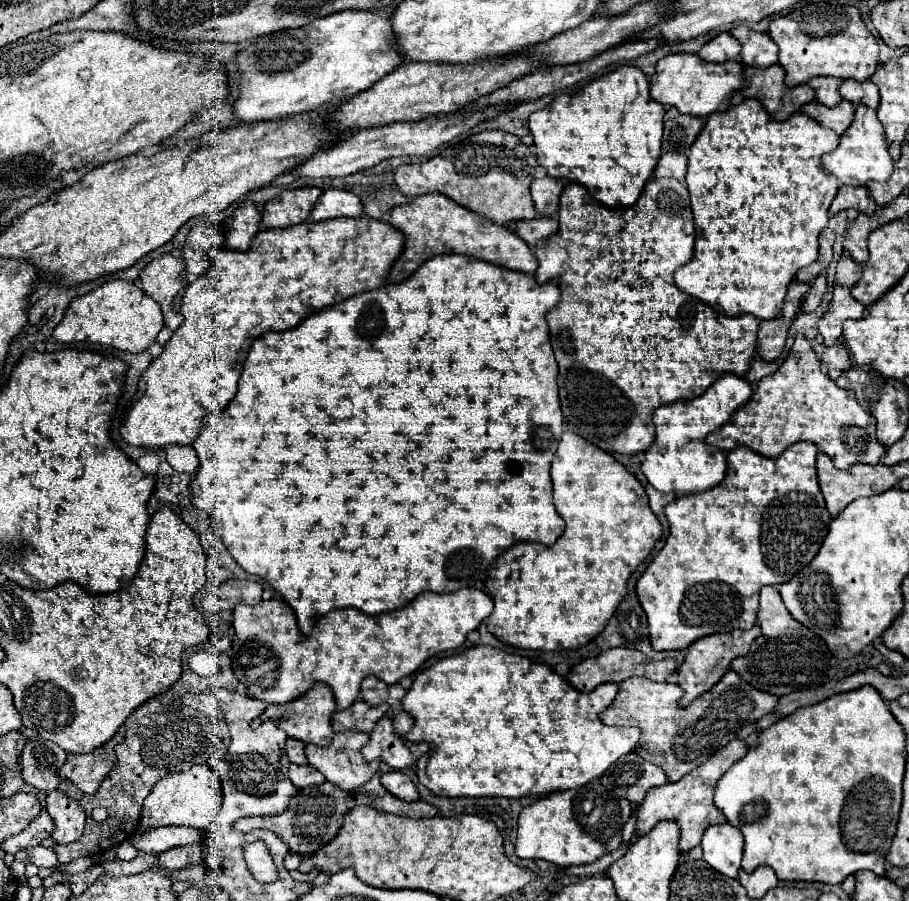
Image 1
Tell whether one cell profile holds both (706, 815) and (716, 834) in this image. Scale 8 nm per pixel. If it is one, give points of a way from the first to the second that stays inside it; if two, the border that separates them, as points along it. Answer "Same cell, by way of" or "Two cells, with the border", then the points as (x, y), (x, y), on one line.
Two cells, with the border (700, 845), (703, 833), (711, 825), (726, 822)

